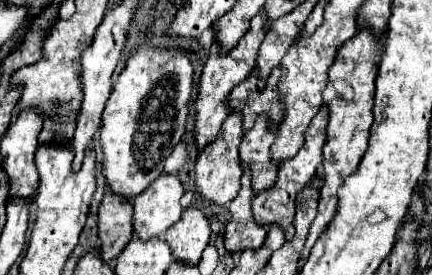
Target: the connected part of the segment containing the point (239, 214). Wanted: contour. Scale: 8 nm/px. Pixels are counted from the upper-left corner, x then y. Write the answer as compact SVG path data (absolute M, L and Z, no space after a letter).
M244 172L240 192L236 200L228 206L232 220L224 232L224 248L230 254L244 252L244 250L258 250L266 240L266 230L258 228L258 224L254 224L250 216L252 198L254 192L250 192L250 176L246 176Z

